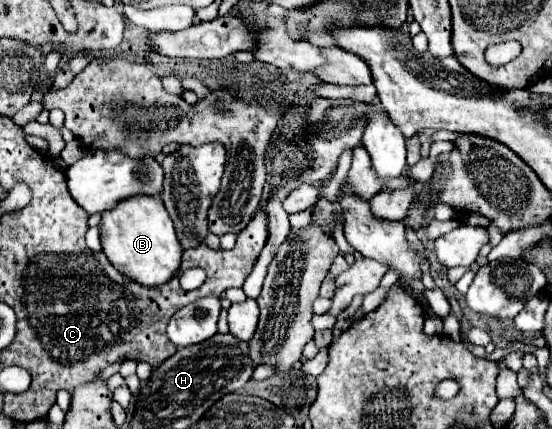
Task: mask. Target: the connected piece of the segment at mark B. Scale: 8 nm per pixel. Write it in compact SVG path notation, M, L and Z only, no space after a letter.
M134 195L122 199L116 207L102 211L100 241L108 261L124 275L146 287L160 287L170 281L174 271L180 267L182 245L178 243L174 223L160 197Z

